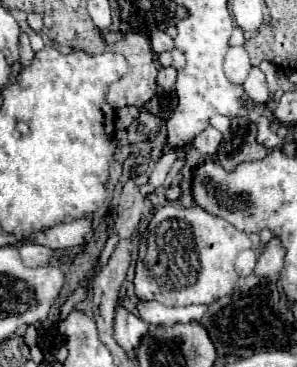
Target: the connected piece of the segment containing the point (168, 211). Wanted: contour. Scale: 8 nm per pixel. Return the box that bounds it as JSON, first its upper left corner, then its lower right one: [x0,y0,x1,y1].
[134,202,250,306]

